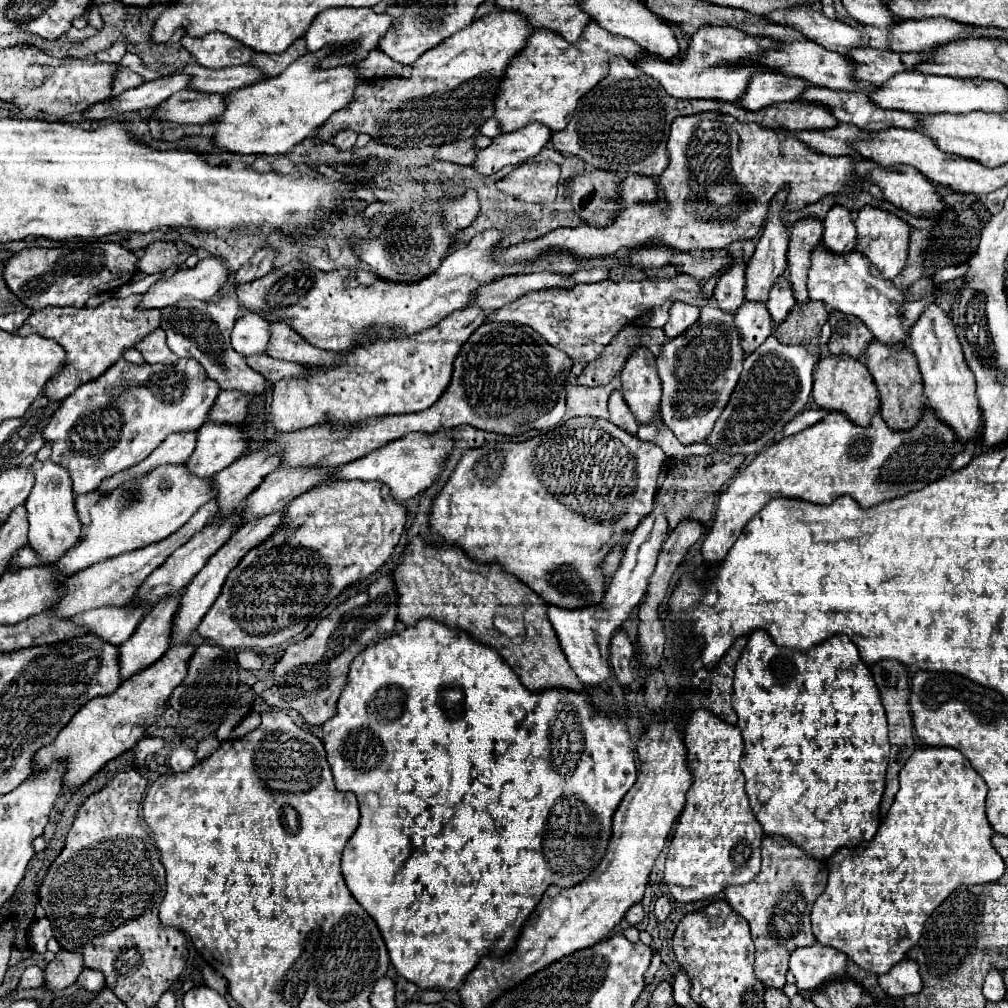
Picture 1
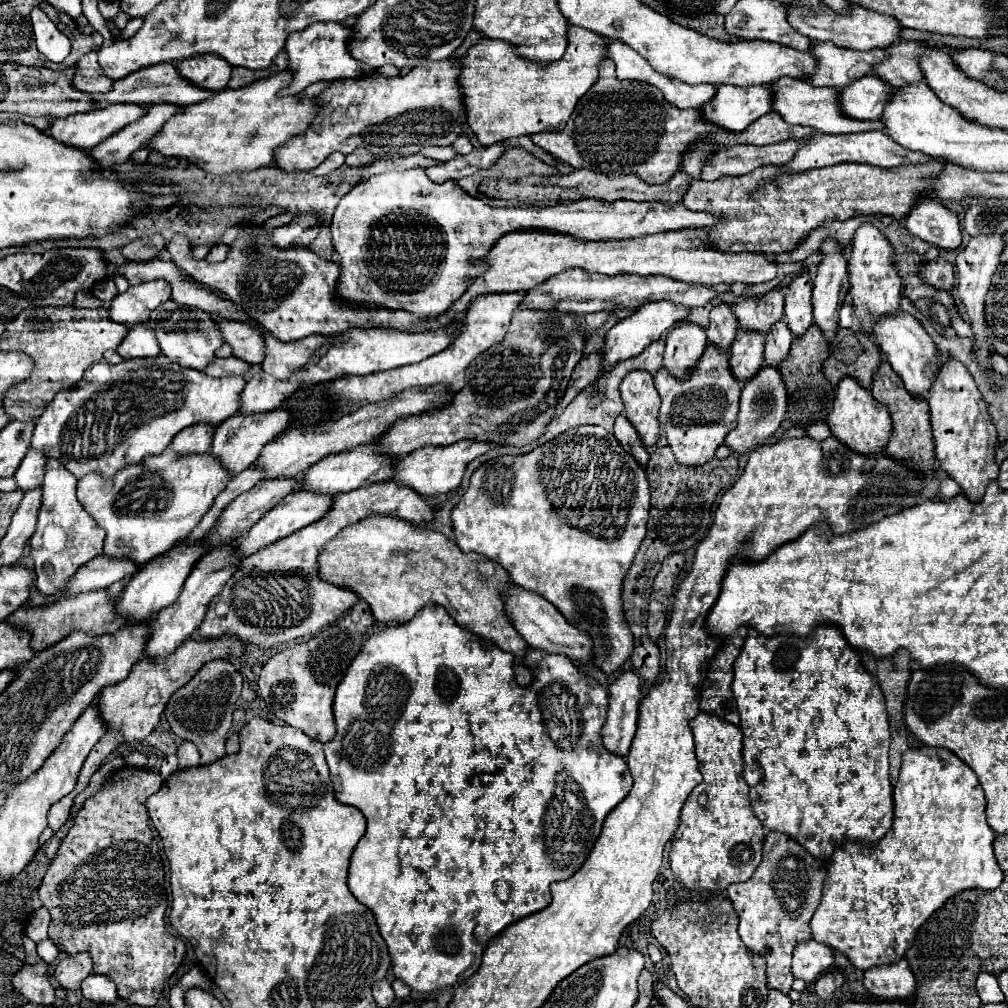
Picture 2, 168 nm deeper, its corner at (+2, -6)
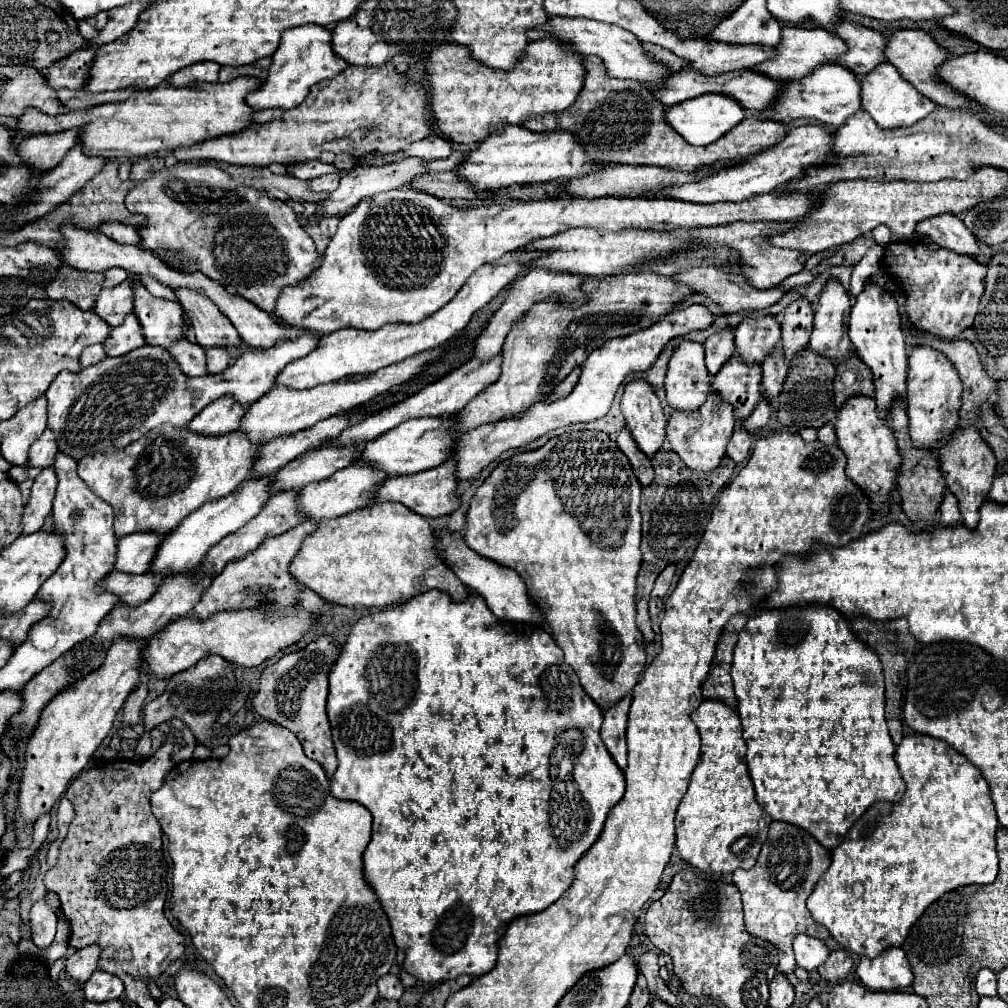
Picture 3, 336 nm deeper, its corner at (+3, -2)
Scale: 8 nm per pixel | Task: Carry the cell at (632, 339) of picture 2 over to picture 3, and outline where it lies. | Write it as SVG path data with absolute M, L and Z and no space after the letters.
M691 304L687 308L673 310L671 314L665 314L661 318L661 322L655 322L649 328L637 330L635 334L631 334L627 338L611 338L611 340L607 340L601 348L595 348L587 356L587 360L583 362L581 378L579 378L575 390L567 398L561 398L561 400L557 400L553 404L537 402L529 410L525 410L519 418L479 426L475 430L465 432L457 440L457 444L453 448L453 454L451 454L451 460L455 462L455 478L457 480L473 478L489 462L499 458L505 450L523 448L525 444L537 440L539 436L543 436L543 434L547 434L547 432L551 432L555 428L563 428L563 426L569 426L569 424L575 424L575 422L589 422L589 420L597 420L597 418L605 416L607 410L611 408L611 402L613 402L613 396L615 396L619 384L623 382L623 378L629 372L639 372L639 370L651 368L651 364L657 360L659 352L663 350L663 346L671 338L685 336L691 330L703 330L711 322L713 322L713 314L705 306Z

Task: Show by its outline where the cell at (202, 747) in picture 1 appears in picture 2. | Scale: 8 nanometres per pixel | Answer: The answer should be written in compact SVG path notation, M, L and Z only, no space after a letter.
M212 660L204 664L196 672L196 676L186 686L176 690L168 700L164 714L172 732L182 740L190 740L198 746L202 754L202 764L216 762L226 754L224 742L232 726L232 712L236 700L240 698L240 690L242 690L240 672L228 660Z

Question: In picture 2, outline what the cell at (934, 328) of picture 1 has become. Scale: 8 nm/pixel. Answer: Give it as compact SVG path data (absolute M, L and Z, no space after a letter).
M950 360L940 370L936 382L928 392L928 404L940 470L944 470L952 480L958 482L962 494L970 502L980 502L986 486L998 478L1000 466L994 460L998 436L986 410L986 402L982 400L974 378L968 374L962 362Z

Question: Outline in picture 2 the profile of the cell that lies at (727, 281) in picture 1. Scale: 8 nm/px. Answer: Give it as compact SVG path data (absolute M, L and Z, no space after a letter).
M720 304L720 306L712 308L710 326L706 328L708 344L716 346L716 348L722 348L722 350L728 350L732 346L734 338L736 338L738 328L740 326L736 324L736 318L734 318L728 304Z

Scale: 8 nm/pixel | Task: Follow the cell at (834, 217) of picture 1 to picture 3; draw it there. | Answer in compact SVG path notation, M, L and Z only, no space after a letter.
M835 278L827 280L815 308L815 324L809 342L811 350L835 362L853 350L849 342L849 310L851 302L841 282Z

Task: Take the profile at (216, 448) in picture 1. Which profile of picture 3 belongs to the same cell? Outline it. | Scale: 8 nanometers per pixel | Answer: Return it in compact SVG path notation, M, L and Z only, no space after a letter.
M439 348L437 350L429 350L425 354L417 354L411 356L403 362L397 362L395 366L387 366L383 370L377 370L373 374L359 374L353 378L343 378L339 382L331 382L331 384L323 384L323 386L315 386L309 390L287 390L287 388L271 388L263 398L259 398L257 402L253 402L239 424L239 432L245 434L249 438L249 442L253 442L253 446L261 446L271 442L273 438L281 438L281 436L291 436L299 430L307 430L311 426L315 426L319 420L325 420L329 416L335 416L343 410L355 408L363 402L373 400L377 394L387 392L389 388L407 382L409 378L413 378L415 374L419 374L419 370L423 370L423 366L431 360L435 360L439 356Z

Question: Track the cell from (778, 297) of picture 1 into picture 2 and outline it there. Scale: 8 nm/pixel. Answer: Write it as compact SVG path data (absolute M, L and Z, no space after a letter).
M778 322L776 326L772 326L772 330L768 332L768 336L764 336L764 362L766 366L774 366L778 368L780 362L788 356L790 344L792 344L792 332L788 330L786 322Z

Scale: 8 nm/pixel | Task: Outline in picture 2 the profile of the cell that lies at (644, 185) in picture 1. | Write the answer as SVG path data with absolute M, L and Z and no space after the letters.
M412 168L412 170L390 170L384 172L380 176L372 176L366 182L356 184L338 204L330 230L332 230L332 244L334 244L334 254L336 254L336 262L340 266L340 276L338 276L338 284L336 284L336 298L340 302L348 302L350 306L366 306L366 308L388 308L388 310L406 310L416 314L418 318L430 318L430 316L438 316L444 310L448 310L468 288L468 284L472 280L476 280L482 272L484 266L478 266L476 262L488 256L490 248L496 244L496 240L508 232L514 230L554 230L554 232L562 232L562 234L570 234L574 238L582 238L582 240L614 240L614 238L636 238L636 236L646 236L646 234L656 234L656 232L668 232L668 230L678 230L678 228L702 228L702 230L712 230L716 226L716 218L706 212L694 212L688 210L682 204L662 204L662 202L628 202L628 200L620 200L620 202L600 202L600 200L578 200L578 202L560 202L560 204L552 204L552 206L522 206L522 208L492 208L488 204L482 202L482 198L470 196L466 194L460 186L452 184L452 182L444 182L444 184L434 184L426 174L424 168Z

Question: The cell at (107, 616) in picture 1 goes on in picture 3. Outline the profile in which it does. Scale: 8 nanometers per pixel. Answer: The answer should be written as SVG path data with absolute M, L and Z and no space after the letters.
M269 476L257 478L257 480L245 480L239 486L239 490L235 490L227 498L221 498L219 502L207 502L205 506L195 510L195 514L189 514L183 522L179 522L179 526L175 526L175 530L171 530L161 540L161 544L157 546L155 558L151 560L149 572L157 574L163 570L169 570L171 574L183 574L183 572L189 572L195 566L199 566L199 562L203 560L207 550L211 546L215 546L215 542L223 540L227 534L239 530L243 524L249 522L249 518L259 514L259 510L263 508L263 504L269 498L267 496L267 492L269 492L267 482L269 482Z

